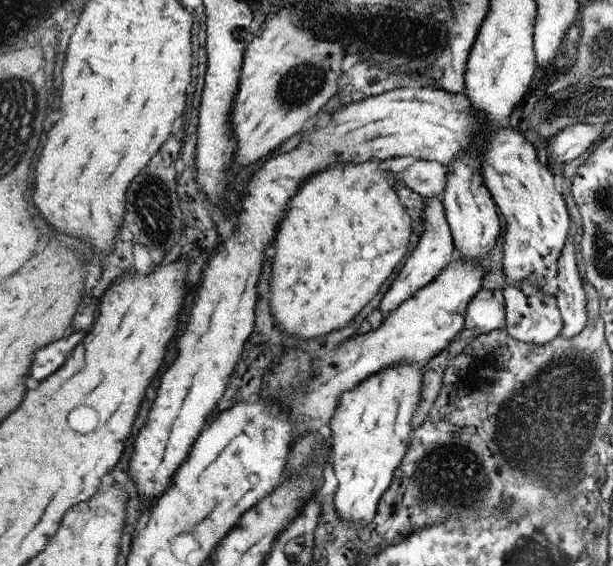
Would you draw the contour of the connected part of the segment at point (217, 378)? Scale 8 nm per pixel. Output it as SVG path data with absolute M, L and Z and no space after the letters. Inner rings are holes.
M405 87L405 89L392 89L391 91L387 91L382 93L381 95L375 95L371 97L366 97L365 99L360 99L359 101L354 101L349 105L342 105L342 107L337 107L336 111L332 112L332 115L329 115L327 118L322 118L322 120L313 126L313 130L308 133L303 133L299 135L291 144L289 148L281 149L281 152L273 155L271 158L267 159L262 167L252 175L248 186L243 191L239 192L239 196L241 197L242 208L240 210L236 210L236 215L231 219L234 223L233 226L233 234L227 238L227 240L221 240L221 249L219 249L219 253L217 255L213 255L213 261L210 261L204 267L204 274L201 280L200 285L194 289L192 293L192 301L189 306L189 311L186 313L186 317L184 319L183 330L181 334L176 339L176 357L173 364L169 364L165 371L160 375L159 378L159 392L157 395L157 399L155 401L155 405L151 410L148 422L146 426L142 428L142 432L138 437L138 441L136 442L135 452L133 454L133 458L131 461L131 470L129 470L129 474L134 482L136 482L138 489L141 491L141 501L144 507L144 519L142 520L142 526L144 525L146 519L148 518L149 512L151 512L152 507L158 502L159 498L162 498L174 484L175 474L179 473L181 467L185 464L185 461L189 459L189 456L192 454L193 448L196 446L198 439L201 437L202 431L208 427L211 422L213 413L213 408L217 405L217 401L223 397L223 391L227 389L227 383L229 383L229 377L231 377L231 373L235 371L235 365L237 365L237 361L239 361L239 357L241 357L241 351L243 351L243 345L245 345L245 341L247 341L247 337L251 336L251 331L253 331L253 327L255 327L255 299L257 299L257 293L255 293L255 283L257 283L257 279L259 279L259 273L261 273L261 266L263 264L263 247L265 245L269 245L269 241L271 241L271 237L275 236L275 227L280 227L280 223L282 219L285 217L286 211L288 209L288 201L289 198L292 198L295 193L297 193L296 188L298 188L303 182L306 182L306 179L315 173L321 173L321 171L325 171L325 169L329 169L332 165L335 165L337 162L357 162L363 163L369 161L370 159L377 158L381 161L385 159L391 159L394 157L415 157L419 160L429 160L429 161L438 161L442 164L451 163L456 159L456 157L460 157L460 153L462 153L462 149L464 147L468 147L470 143L472 143L472 133L476 131L474 127L476 125L480 125L478 121L480 119L480 111L474 108L472 101L465 95L465 93L449 93L445 90L439 89L437 87L433 88L410 88Z

